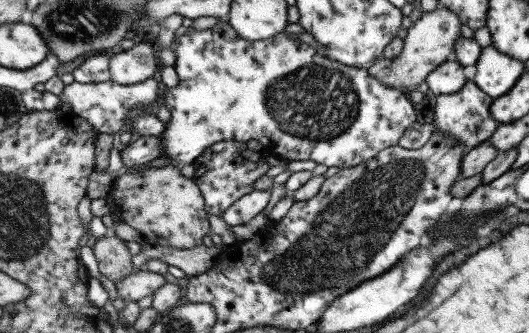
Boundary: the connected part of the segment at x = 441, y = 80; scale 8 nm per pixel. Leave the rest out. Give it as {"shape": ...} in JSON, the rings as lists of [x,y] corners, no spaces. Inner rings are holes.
{"shape":[[[454,59],[443,62],[425,79],[435,95],[455,93],[464,88],[466,80],[464,66]]]}

